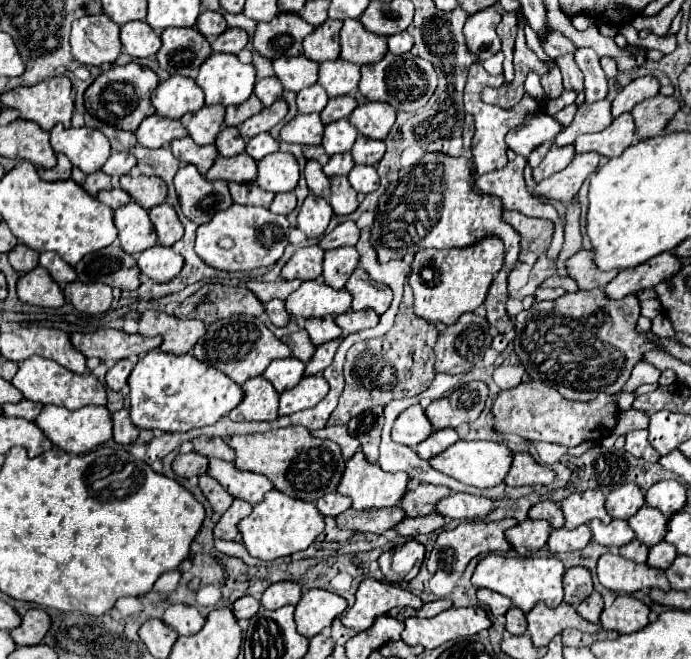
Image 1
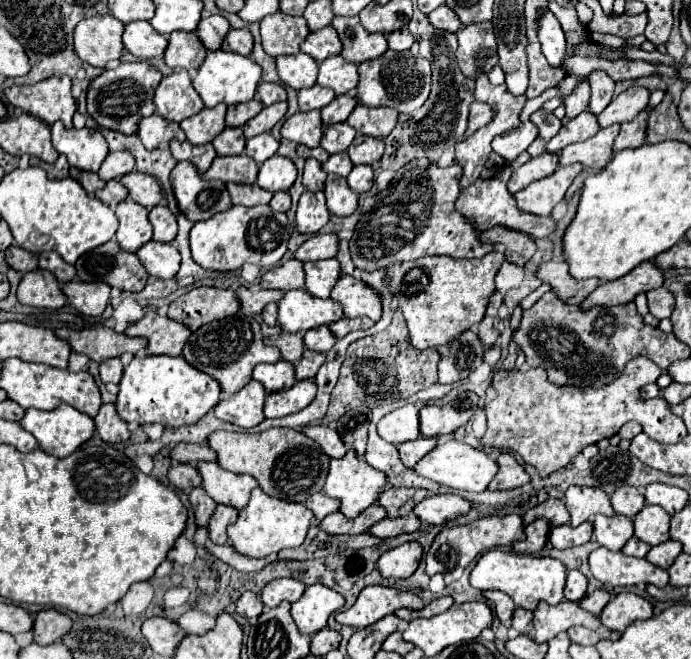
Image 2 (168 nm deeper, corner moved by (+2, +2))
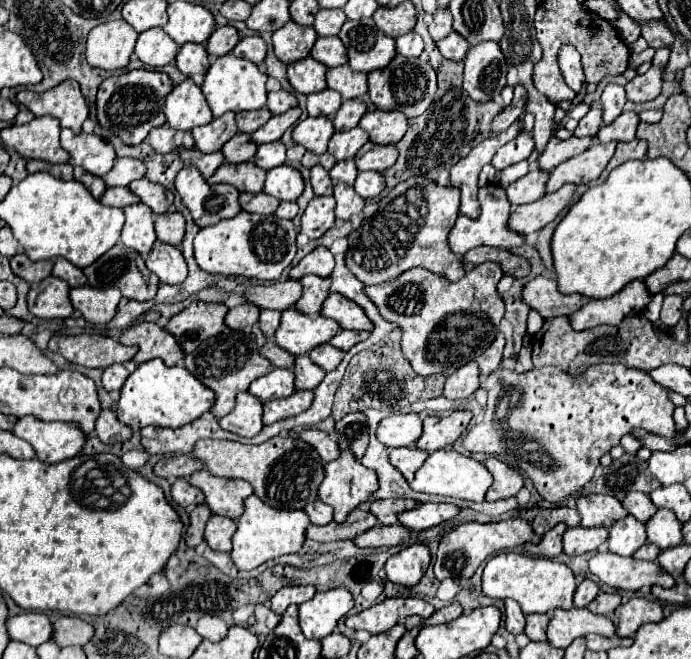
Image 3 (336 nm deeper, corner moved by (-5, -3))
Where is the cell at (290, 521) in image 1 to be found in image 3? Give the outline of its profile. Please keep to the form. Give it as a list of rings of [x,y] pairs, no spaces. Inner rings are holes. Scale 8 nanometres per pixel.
[[[250,495],[244,501],[246,511],[242,513],[242,517],[238,519],[238,529],[232,537],[232,561],[236,563],[238,569],[254,569],[270,559],[276,559],[280,555],[288,555],[288,553],[296,553],[302,549],[306,537],[306,529],[310,525],[308,515],[304,511],[284,511],[284,509],[272,509],[270,505],[264,505],[256,495]]]

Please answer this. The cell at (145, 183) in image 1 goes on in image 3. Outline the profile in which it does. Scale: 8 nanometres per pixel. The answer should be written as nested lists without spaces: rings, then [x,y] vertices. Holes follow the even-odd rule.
[[[142,177],[142,179],[138,179],[138,181],[132,181],[128,187],[130,187],[130,191],[136,193],[136,195],[140,197],[140,201],[146,203],[146,205],[152,209],[152,213],[156,213],[156,215],[168,211],[168,207],[170,207],[172,201],[174,201],[174,195],[172,195],[168,189],[164,189],[162,185],[156,185],[154,181],[148,181],[146,177]]]

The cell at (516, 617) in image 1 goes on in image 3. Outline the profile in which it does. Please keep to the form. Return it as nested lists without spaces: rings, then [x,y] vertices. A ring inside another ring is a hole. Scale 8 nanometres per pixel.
[[[526,615],[526,629],[524,633],[532,639],[532,641],[546,641],[546,627],[548,627],[550,617],[548,615]]]

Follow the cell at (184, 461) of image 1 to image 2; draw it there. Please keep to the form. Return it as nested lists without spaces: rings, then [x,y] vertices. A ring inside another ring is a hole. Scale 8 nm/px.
[[[175,464],[169,470],[169,482],[175,488],[189,490],[189,488],[201,486],[201,476],[199,476],[199,472],[191,464]]]

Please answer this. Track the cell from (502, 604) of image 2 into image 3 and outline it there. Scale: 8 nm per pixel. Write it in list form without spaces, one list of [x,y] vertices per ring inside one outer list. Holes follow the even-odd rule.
[[[506,599],[506,601],[504,601],[504,607],[506,607],[506,621],[504,621],[506,629],[508,629],[510,633],[514,633],[514,635],[522,633],[526,621],[524,621],[524,613],[522,613],[520,605],[518,605],[514,599]]]

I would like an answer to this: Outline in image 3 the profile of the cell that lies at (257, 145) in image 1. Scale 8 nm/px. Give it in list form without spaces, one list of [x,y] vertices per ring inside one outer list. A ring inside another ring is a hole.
[[[274,141],[274,143],[264,143],[258,147],[256,155],[254,155],[254,163],[262,169],[272,169],[278,167],[286,161],[286,147],[282,141]]]

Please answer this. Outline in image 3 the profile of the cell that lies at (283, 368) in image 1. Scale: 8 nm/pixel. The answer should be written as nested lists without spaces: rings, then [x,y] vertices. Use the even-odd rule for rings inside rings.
[[[272,369],[268,375],[252,381],[248,391],[250,391],[252,395],[260,397],[262,401],[272,401],[272,399],[290,397],[290,395],[296,391],[292,371],[290,371],[290,369]]]

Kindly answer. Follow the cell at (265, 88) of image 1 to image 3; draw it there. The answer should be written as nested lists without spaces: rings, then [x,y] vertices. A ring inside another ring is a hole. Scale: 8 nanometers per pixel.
[[[280,89],[280,91],[274,91],[274,93],[268,93],[268,101],[266,101],[266,107],[274,113],[274,115],[280,115],[292,107],[296,107],[298,101],[292,93]]]

